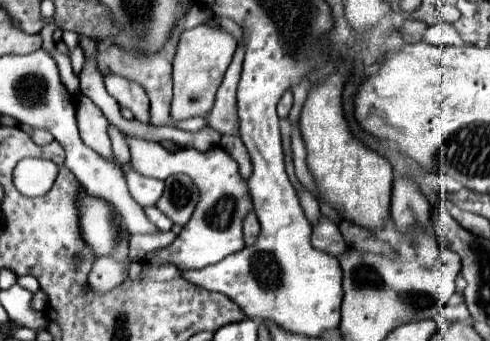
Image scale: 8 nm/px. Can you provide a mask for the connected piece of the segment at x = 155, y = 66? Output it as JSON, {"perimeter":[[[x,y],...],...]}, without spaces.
{"perimeter":[[[83,37],[81,41],[83,49],[97,59],[97,65],[99,65],[99,71],[105,73],[105,69],[111,69],[113,73],[119,73],[119,75],[125,75],[125,77],[131,77],[133,81],[141,81],[141,85],[145,87],[149,99],[151,99],[151,125],[169,125],[169,127],[177,127],[177,129],[185,129],[185,131],[197,131],[205,125],[205,119],[203,117],[191,117],[191,119],[185,119],[185,121],[175,121],[171,117],[171,63],[167,59],[163,59],[161,55],[151,55],[151,57],[143,57],[143,55],[133,55],[133,53],[127,53],[119,47],[111,47],[111,51],[107,53],[99,53],[95,49],[95,41],[89,39],[89,37]]]}

